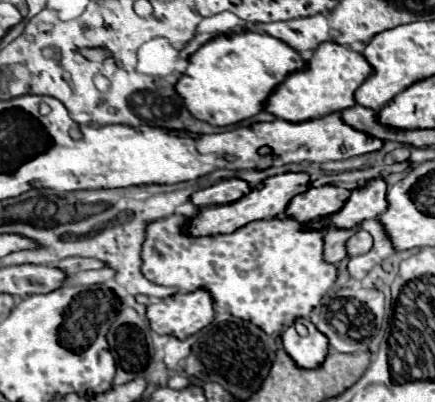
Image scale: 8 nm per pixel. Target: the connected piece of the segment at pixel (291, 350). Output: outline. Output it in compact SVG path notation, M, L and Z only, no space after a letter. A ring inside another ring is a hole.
M305 322L305 326L307 326L309 334L299 336L295 326L291 324L281 334L283 348L299 368L317 368L325 360L329 344L327 344L327 338L311 322Z

